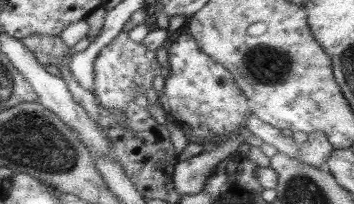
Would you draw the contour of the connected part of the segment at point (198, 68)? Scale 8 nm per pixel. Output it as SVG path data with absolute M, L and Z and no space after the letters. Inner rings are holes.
M181 33L179 34L173 41L171 40L171 44L166 49L167 57L168 57L168 65L169 65L169 75L164 78L164 84L162 88L162 93L160 96L158 96L158 101L161 104L161 107L165 111L165 117L166 115L169 115L169 119L165 119L166 123L173 124L175 126L179 126L179 123L184 123L190 128L190 135L187 135L187 143L195 143L195 139L199 141L199 139L211 139L211 138L227 138L231 137L233 134L237 134L237 129L239 127L245 126L245 117L249 115L249 113L253 114L251 110L249 110L249 100L247 100L247 96L241 92L237 88L237 84L235 84L235 80L233 80L233 77L231 74L229 74L229 71L225 70L221 64L219 64L215 60L211 60L209 56L207 56L204 52L201 52L201 49L197 46L195 40L193 40L193 37L189 33Z

